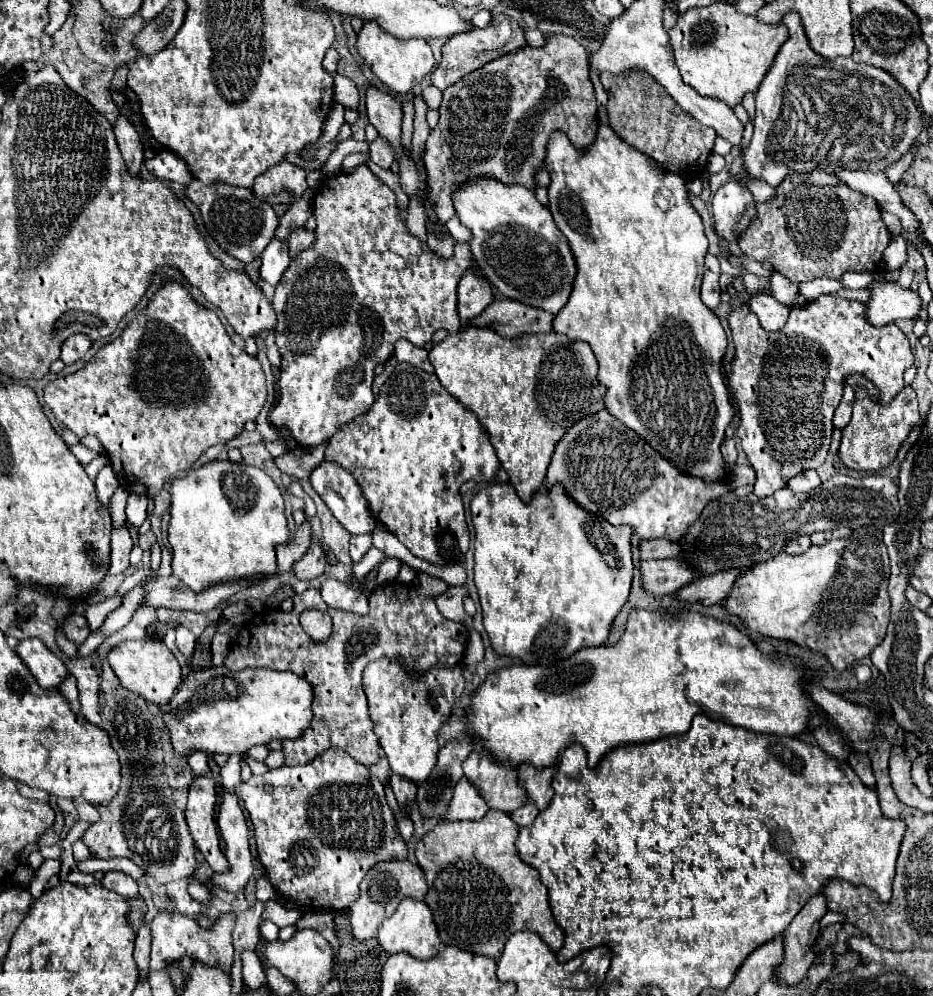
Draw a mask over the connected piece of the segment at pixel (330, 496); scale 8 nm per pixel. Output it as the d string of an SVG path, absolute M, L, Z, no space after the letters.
M322 462L318 464L312 472L310 472L310 484L314 486L314 490L322 496L322 500L326 502L326 506L330 508L330 512L334 514L334 518L350 532L350 534L366 534L374 530L374 516L368 508L366 498L362 498L362 490L358 486L358 482L352 478L350 472L346 472L342 466L334 464L334 462Z

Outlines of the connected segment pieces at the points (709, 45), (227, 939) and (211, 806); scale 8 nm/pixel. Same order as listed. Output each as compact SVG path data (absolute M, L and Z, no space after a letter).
M720 2L686 10L678 16L668 34L682 80L698 94L722 100L730 108L738 106L746 92L758 90L776 52L788 38L784 24L760 22L756 16L740 14L734 10L734 6Z
M162 912L152 922L152 952L150 952L150 968L162 970L168 960L178 960L182 956L190 956L200 962L208 962L210 966L220 964L224 970L232 968L232 930L236 924L234 914L222 914L212 922L210 928L202 928L196 920L182 916L178 912Z
M202 776L194 778L188 792L186 822L196 842L196 848L202 852L212 870L222 874L230 870L230 864L220 848L216 828L216 800L216 782Z

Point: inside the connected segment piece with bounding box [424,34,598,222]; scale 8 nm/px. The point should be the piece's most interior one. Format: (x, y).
(497, 120)

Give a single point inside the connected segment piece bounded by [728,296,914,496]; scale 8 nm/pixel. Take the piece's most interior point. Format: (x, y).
(786, 386)

